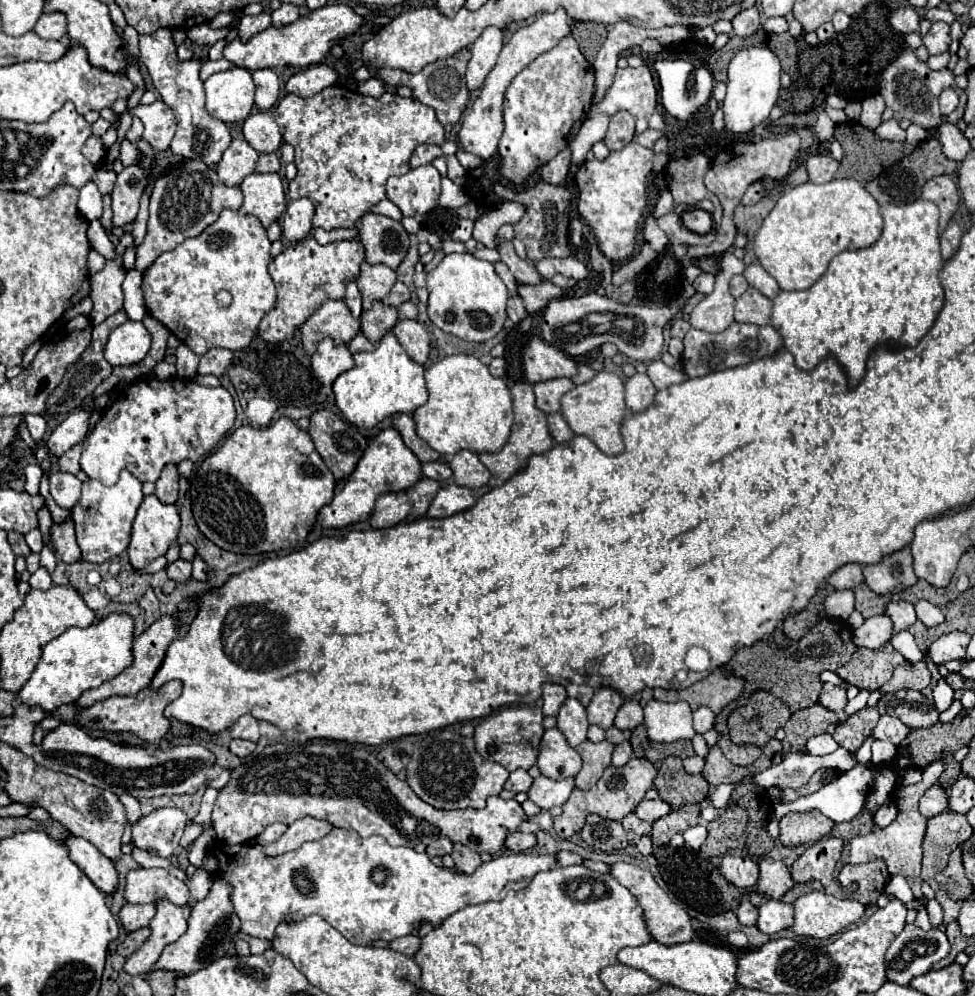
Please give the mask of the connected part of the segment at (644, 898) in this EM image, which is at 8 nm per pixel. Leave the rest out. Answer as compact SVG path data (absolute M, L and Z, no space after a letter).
M615 863L615 865L611 865L611 875L637 897L639 905L645 909L647 927L655 941L659 941L663 945L679 945L679 943L689 943L695 937L693 919L687 915L687 911L683 907L679 907L677 903L673 903L669 899L669 895L655 883L655 879L649 871L637 867L637 865L629 865L629 863Z

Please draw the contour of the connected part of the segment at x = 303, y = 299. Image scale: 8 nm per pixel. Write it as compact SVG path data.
M307 237L295 245L289 245L281 255L269 263L269 275L277 287L277 303L259 323L257 335L263 341L279 343L289 337L315 313L325 299L343 299L345 287L359 273L359 265L365 259L365 249L359 239L333 241L319 245L313 237Z

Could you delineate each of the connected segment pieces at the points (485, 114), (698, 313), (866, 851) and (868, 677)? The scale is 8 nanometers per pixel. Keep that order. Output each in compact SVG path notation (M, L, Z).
M557 9L555 13L541 13L541 15L537 15L537 19L531 25L525 25L513 33L513 37L503 45L495 67L491 69L491 73L487 75L487 79L481 87L481 93L477 95L477 99L471 103L471 107L467 109L467 113L463 117L461 131L459 131L459 145L463 151L469 151L483 159L489 159L491 155L497 153L497 145L503 135L503 125L505 125L503 123L503 97L505 97L509 83L515 79L517 73L521 73L523 67L527 67L541 53L553 49L569 33L571 33L571 25L569 25L569 17L567 17L567 13L563 13L563 9Z
M723 253L721 271L715 277L715 289L691 311L691 327L709 333L721 333L733 323L735 299L729 293L729 281L735 273L743 273L743 269L743 261L739 261L733 253Z
M935 761L931 763L925 771L923 771L923 781L917 783L917 785L909 785L909 787L899 787L893 791L893 799L895 799L895 805L897 805L897 819L881 829L881 831L871 831L869 837L855 837L855 841L849 843L849 851L851 851L851 863L867 863L875 857L883 857L885 863L887 863L887 869L891 875L903 875L909 883L909 887L913 889L913 895L915 899L923 899L923 891L921 891L921 859L923 859L923 837L925 837L925 831L927 831L927 817L919 811L919 799L921 795L939 781L939 775L943 773L945 765L943 761Z
M889 643L879 649L859 647L853 653L851 661L847 661L835 673L841 679L845 679L849 685L855 685L867 691L875 691L883 683L887 683L891 679L893 669L903 663L907 663L907 659L899 651L895 651Z

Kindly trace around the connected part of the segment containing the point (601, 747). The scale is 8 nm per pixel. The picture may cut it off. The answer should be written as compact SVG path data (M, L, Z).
M585 739L577 751L583 757L583 767L575 777L575 785L579 789L591 789L591 785L595 785L595 781L601 777L603 769L611 765L611 753L613 753L615 745L609 741L599 741L593 743L589 739Z

